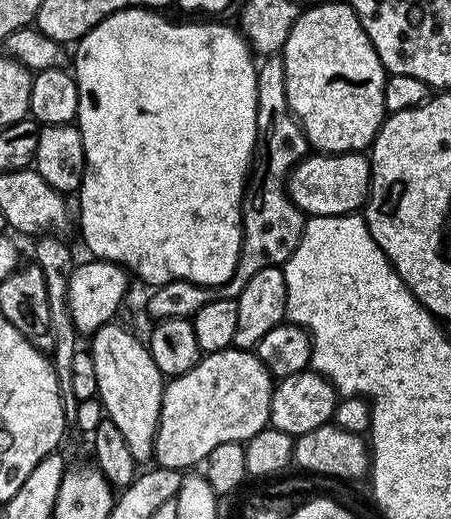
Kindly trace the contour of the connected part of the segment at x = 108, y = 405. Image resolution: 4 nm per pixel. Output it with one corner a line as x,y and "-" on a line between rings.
116,322
108,323
91,337
97,398
101,400
104,414
113,422
115,429
123,433
123,441
127,441
127,449
131,449
131,457
138,464
145,465
153,459
153,442
157,436
165,383
148,346
142,340
140,343
127,328
117,326

